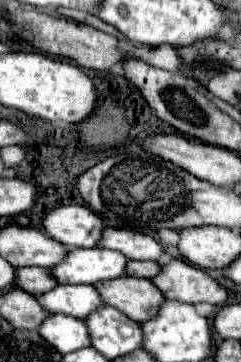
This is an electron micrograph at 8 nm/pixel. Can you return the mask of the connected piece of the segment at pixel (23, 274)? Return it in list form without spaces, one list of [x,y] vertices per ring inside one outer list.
[[[28,266],[28,268],[18,268],[16,272],[18,272],[16,286],[22,286],[26,292],[30,292],[34,296],[50,292],[52,288],[58,286],[58,280],[52,276],[52,270]]]

